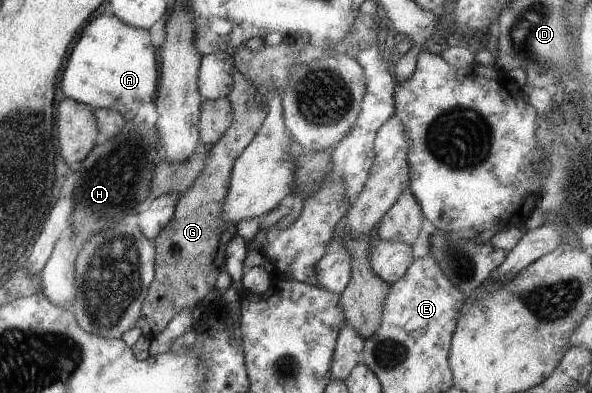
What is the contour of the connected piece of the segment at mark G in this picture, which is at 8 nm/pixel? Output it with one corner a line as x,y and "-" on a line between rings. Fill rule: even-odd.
238,71
233,74
233,87
227,99
233,108
228,130
212,146
203,171
194,184
179,198
175,213
153,240
157,250
155,277
149,286
141,313
136,321
142,336
149,341
160,334
168,322
182,310
202,305
210,290
216,290
218,274
225,270
226,247
237,236
237,225
223,219
223,203
227,195
230,175
239,154
254,140
267,115
267,106
257,104
257,87

